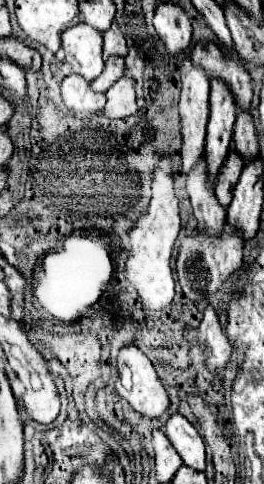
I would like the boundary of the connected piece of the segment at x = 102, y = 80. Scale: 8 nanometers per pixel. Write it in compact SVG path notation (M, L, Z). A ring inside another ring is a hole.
M110 56L106 60L106 66L104 66L104 72L92 80L92 90L98 92L98 94L104 94L116 80L120 80L124 76L124 58L120 56Z

